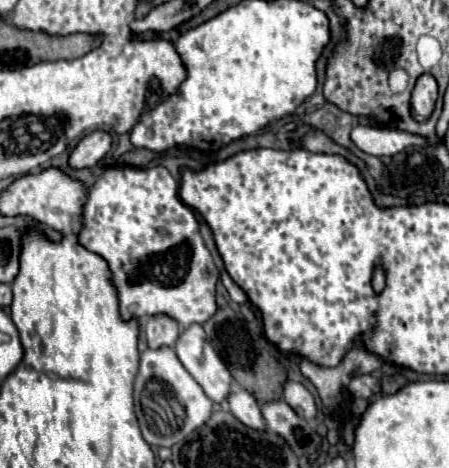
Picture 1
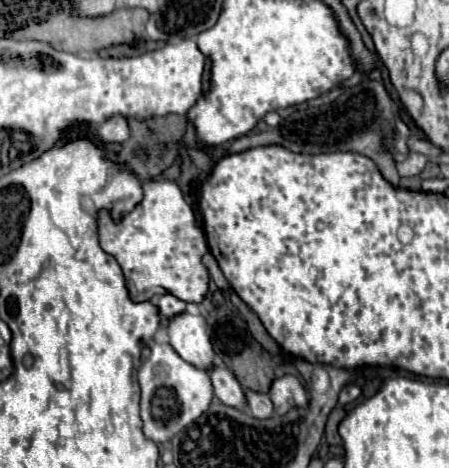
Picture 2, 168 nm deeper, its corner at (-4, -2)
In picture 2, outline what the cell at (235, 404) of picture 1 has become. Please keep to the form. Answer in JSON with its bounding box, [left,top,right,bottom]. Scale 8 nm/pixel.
[211,366,247,410]

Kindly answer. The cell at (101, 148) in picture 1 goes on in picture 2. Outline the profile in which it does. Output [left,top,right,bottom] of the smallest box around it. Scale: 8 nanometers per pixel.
[95,116,129,144]

